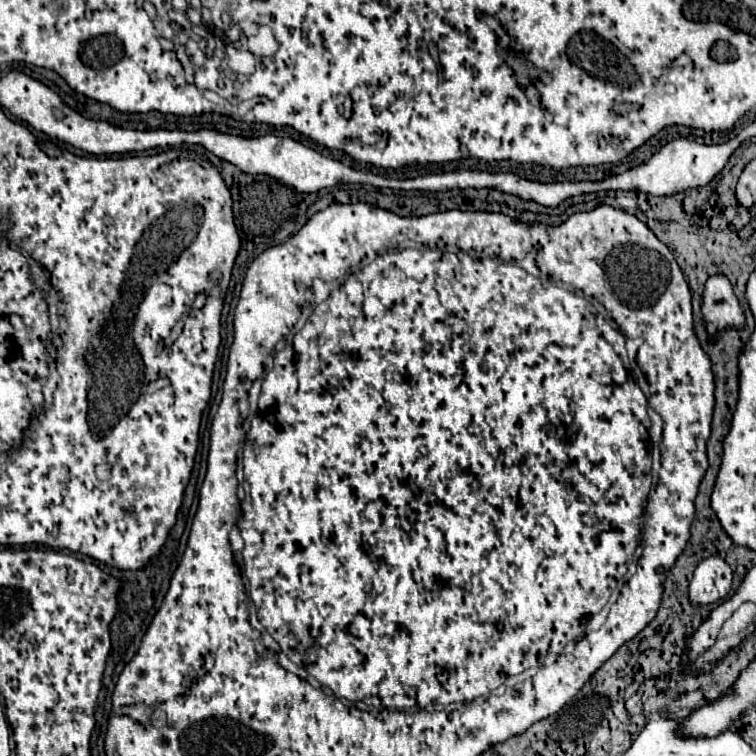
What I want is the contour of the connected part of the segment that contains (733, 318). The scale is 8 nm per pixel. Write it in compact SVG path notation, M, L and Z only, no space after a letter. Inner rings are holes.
M726 275L708 277L704 285L702 313L704 313L706 329L710 335L726 327L744 327L742 307Z

